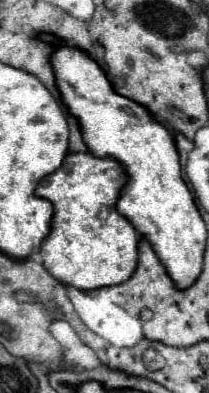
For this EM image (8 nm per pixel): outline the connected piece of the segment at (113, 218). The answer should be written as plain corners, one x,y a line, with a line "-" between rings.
69,152
61,168
39,182
35,194
47,198
55,210
51,234
43,240
39,254
47,272
61,284
95,290
121,284
135,272
139,234
117,212
117,200
125,184
127,172
121,162
111,156
99,158
91,152

